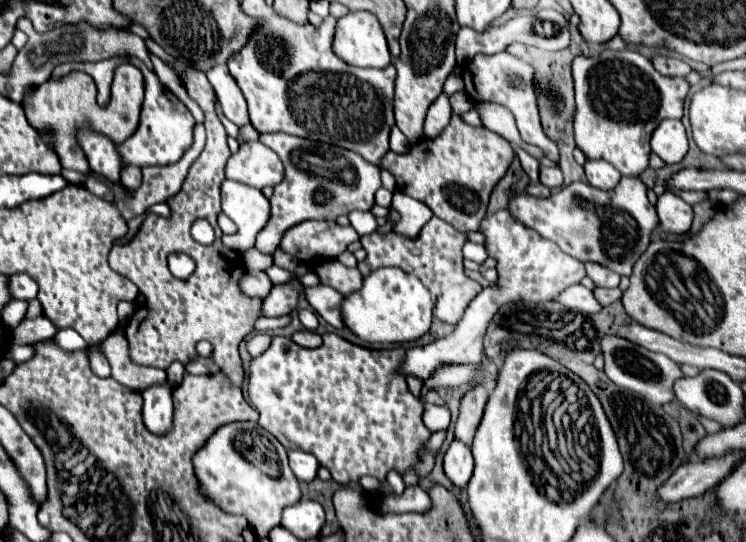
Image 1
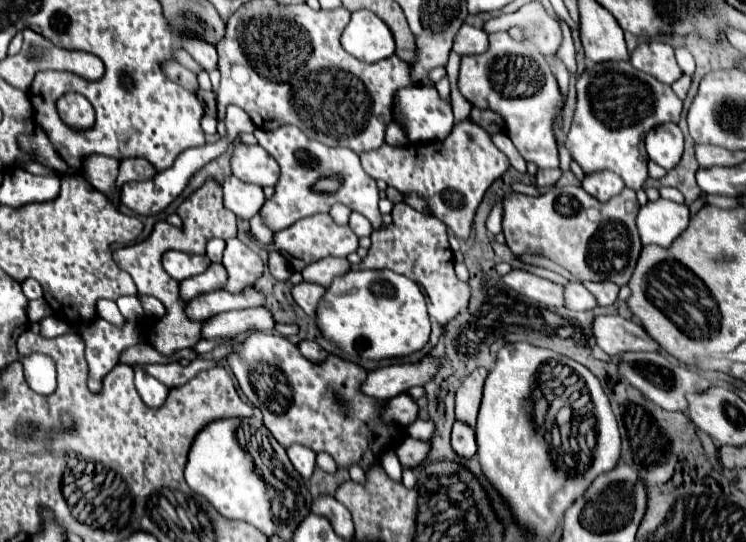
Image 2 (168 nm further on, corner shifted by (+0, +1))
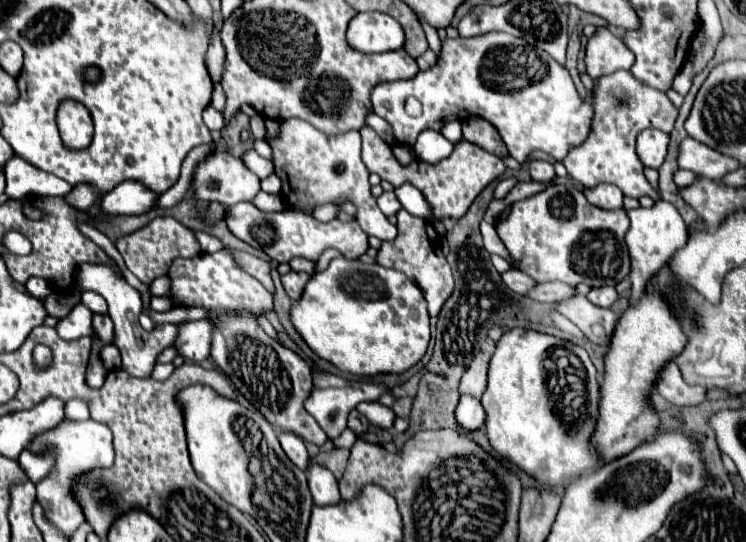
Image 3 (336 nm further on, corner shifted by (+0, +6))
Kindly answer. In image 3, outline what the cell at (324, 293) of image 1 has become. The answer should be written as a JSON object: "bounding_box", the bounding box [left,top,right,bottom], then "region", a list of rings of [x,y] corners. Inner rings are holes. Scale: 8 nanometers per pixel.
{"bounding_box":[281,272,309,300],"region":[[[289,272],[289,274],[285,274],[285,276],[281,276],[281,280],[283,280],[283,288],[285,288],[285,292],[289,294],[289,298],[291,300],[299,300],[301,298],[301,294],[303,294],[303,290],[305,290],[305,284],[309,282],[309,274],[301,274],[301,272]]]}

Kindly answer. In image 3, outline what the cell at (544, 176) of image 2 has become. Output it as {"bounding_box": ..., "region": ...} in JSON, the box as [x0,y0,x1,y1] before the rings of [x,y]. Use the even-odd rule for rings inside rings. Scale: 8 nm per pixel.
{"bounding_box":[529,160,555,182],"region":[[[531,160],[529,162],[529,172],[535,182],[551,182],[555,178],[555,168],[551,162],[545,160]]]}

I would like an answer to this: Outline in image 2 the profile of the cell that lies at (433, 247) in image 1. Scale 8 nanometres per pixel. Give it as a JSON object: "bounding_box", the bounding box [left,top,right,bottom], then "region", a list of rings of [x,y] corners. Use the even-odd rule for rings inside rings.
{"bounding_box":[350,203,469,325],"region":[[[405,203],[393,207],[393,225],[371,233],[371,249],[361,265],[350,265],[352,270],[389,269],[415,281],[429,299],[429,317],[445,325],[453,315],[469,303],[469,285],[459,281],[453,271],[453,253],[447,243],[447,227],[437,217],[421,215]]]}

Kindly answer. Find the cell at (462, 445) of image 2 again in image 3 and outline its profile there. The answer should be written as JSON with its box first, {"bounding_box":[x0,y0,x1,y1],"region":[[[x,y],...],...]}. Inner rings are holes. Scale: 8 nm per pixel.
{"bounding_box":[455,396,485,432],"region":[[[461,396],[455,418],[457,418],[459,428],[463,428],[465,432],[475,432],[481,428],[481,424],[485,424],[483,406],[479,400],[475,400],[471,396]]]}

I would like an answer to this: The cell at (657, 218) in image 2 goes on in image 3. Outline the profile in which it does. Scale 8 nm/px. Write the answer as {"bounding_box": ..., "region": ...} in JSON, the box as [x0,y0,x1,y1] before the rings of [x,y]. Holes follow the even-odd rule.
{"bounding_box":[625,200,687,306],"region":[[[657,200],[651,208],[635,208],[629,210],[629,232],[625,236],[625,242],[629,246],[629,254],[631,254],[631,284],[633,284],[633,294],[629,298],[629,304],[635,306],[643,292],[645,292],[645,284],[647,280],[677,252],[681,250],[681,246],[685,246],[687,236],[687,226],[679,214],[679,210],[667,202],[667,200]]]}

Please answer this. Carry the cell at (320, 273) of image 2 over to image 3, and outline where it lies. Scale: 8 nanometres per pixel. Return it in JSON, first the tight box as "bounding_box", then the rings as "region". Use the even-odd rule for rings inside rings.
{"bounding_box":[289,258,317,274],"region":[[[293,258],[291,262],[289,262],[289,266],[295,270],[295,272],[307,272],[307,274],[315,274],[315,268],[317,268],[317,264],[315,262],[309,262],[307,258]]]}

